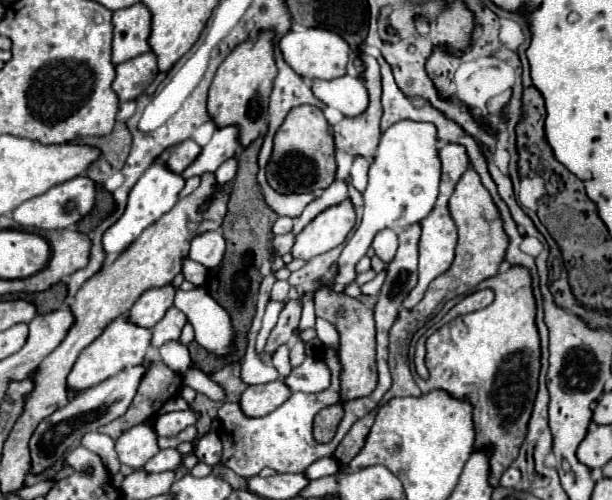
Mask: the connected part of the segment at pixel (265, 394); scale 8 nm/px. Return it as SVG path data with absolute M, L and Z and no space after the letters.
M282 380L256 384L246 388L246 392L240 398L240 406L246 416L266 416L280 404L284 404L290 398L290 394L292 390L288 390L288 386L284 386Z

